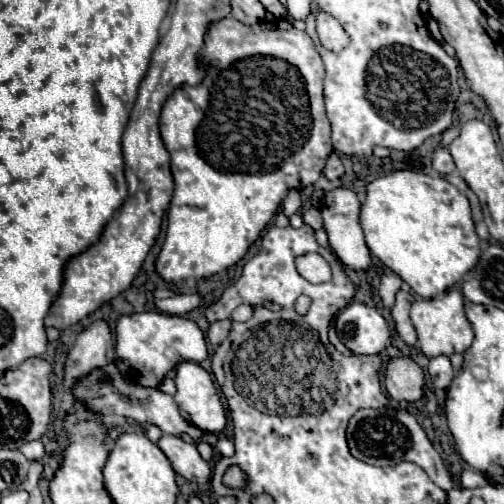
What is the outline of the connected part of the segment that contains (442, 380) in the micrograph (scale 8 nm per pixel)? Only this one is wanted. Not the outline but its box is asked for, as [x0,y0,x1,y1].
[427,356,455,390]

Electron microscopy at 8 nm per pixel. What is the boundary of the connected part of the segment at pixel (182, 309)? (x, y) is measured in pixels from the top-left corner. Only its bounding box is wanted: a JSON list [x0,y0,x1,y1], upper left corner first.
[155,294,201,314]

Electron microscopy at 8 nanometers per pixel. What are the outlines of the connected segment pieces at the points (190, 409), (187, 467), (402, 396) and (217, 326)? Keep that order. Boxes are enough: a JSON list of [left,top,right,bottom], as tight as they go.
[[175,362,227,434],[157,436,213,486],[385,358,425,402],[207,320,231,346]]

